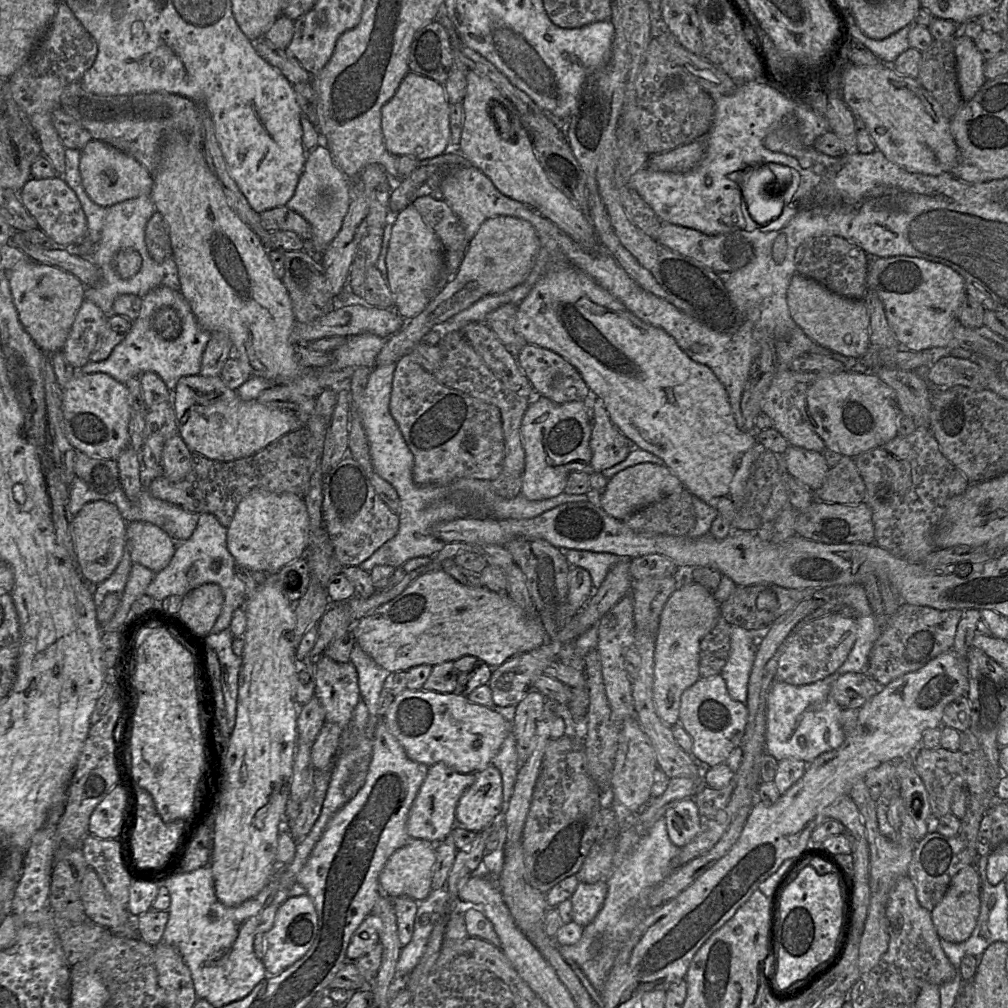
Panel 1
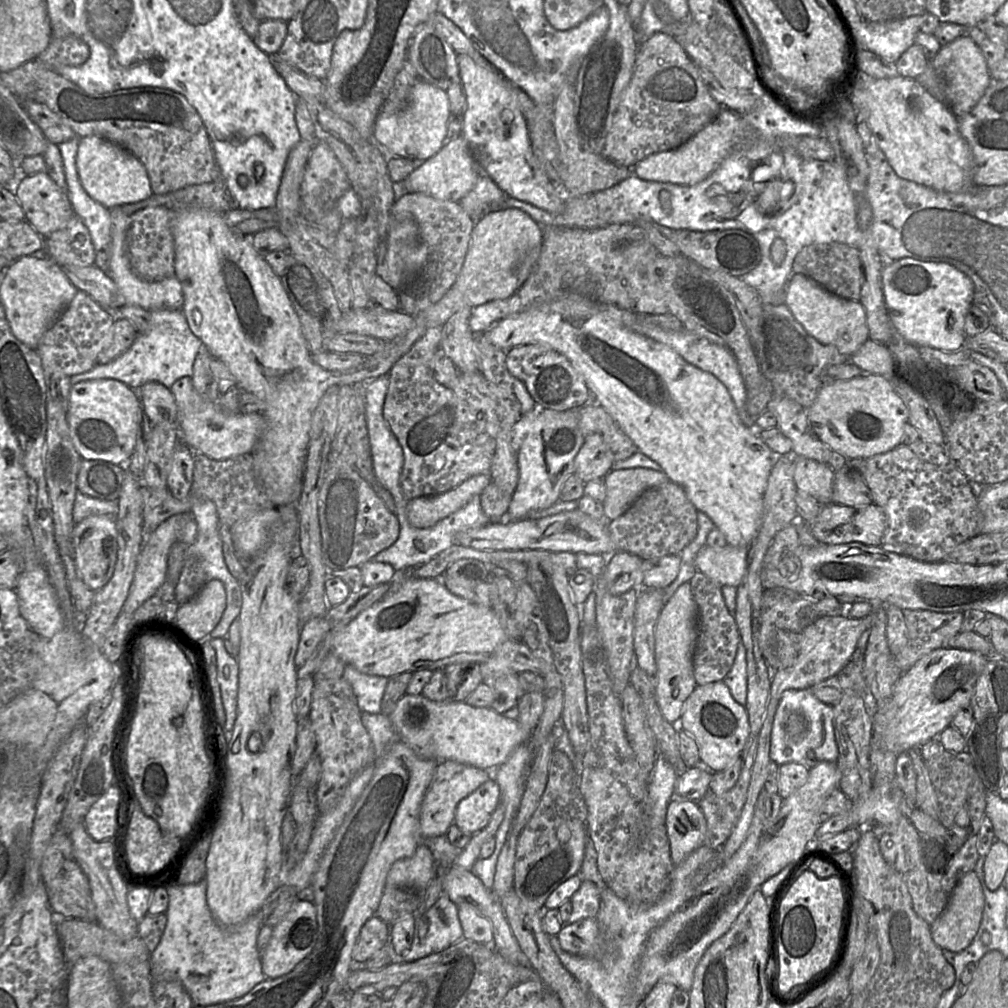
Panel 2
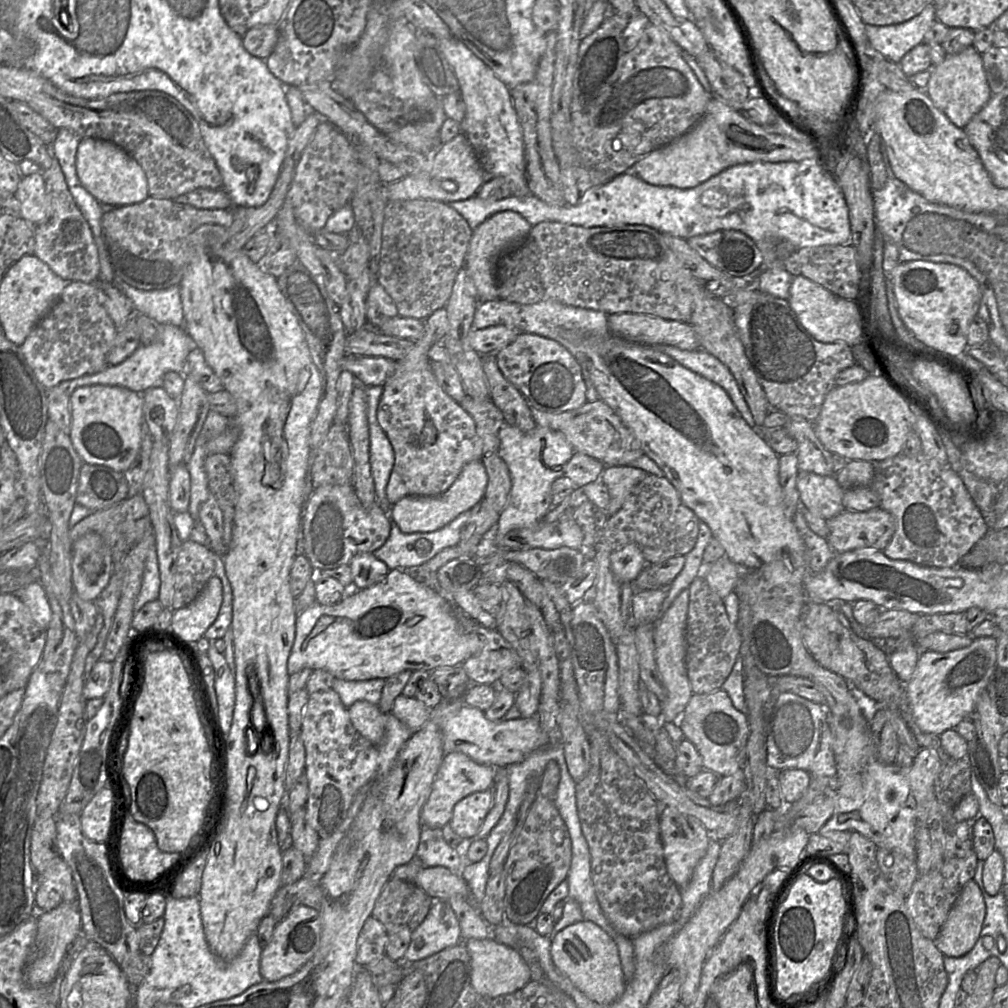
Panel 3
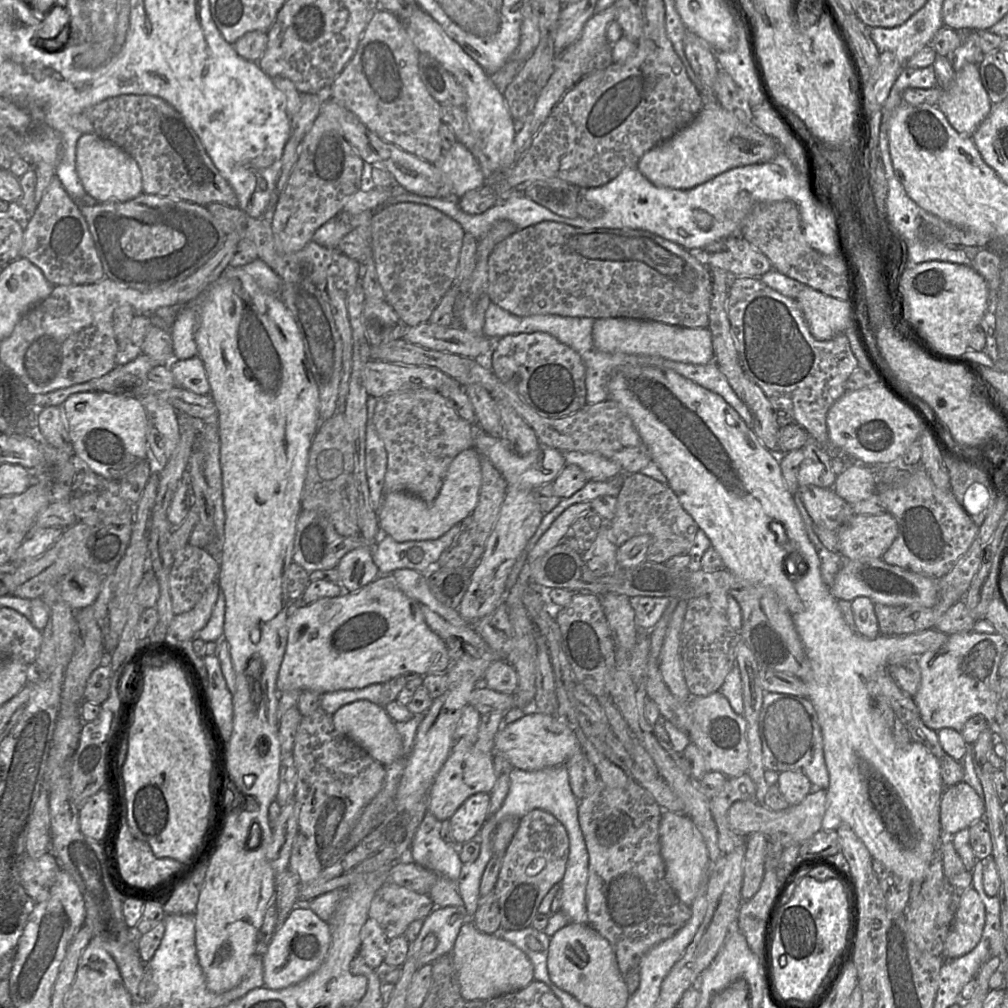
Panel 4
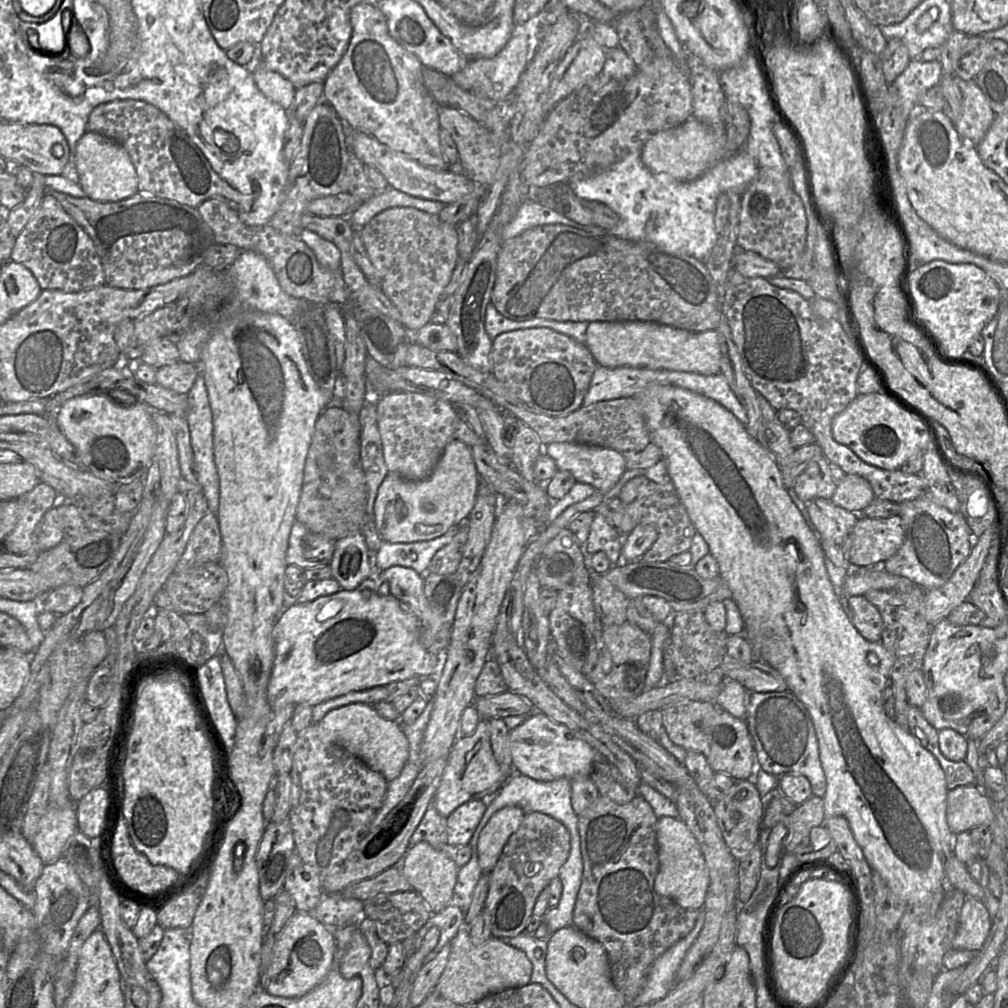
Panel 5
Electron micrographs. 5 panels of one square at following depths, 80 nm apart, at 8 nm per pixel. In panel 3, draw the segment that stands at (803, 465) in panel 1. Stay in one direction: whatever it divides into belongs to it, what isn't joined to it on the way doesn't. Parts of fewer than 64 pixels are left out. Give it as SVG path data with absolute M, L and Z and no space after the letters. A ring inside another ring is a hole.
M798 471L796 486L800 504L816 516L828 520L845 510L842 502L844 490L835 475Z

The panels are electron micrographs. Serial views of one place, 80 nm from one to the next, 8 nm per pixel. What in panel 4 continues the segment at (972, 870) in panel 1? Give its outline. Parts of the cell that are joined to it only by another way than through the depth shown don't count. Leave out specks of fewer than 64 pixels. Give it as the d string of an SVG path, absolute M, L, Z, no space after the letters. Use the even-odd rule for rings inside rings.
M969 887L960 899L942 956L958 958L973 950L982 938L985 916L985 906L979 894Z

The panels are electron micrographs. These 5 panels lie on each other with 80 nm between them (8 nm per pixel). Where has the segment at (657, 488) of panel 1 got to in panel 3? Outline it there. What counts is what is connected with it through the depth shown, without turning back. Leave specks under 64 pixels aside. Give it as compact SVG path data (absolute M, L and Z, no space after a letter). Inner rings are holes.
M606 466L600 481L608 489L610 502L606 509L608 517L614 515L623 505L632 488L649 473L631 466Z

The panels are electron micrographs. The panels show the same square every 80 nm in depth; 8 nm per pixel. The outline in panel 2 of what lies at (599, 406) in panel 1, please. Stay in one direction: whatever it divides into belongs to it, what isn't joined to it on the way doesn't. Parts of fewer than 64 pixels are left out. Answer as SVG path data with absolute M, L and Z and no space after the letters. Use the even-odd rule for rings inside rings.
M592 433L584 438L582 447L575 456L574 473L586 483L595 478L603 478L614 463L611 450L600 434Z

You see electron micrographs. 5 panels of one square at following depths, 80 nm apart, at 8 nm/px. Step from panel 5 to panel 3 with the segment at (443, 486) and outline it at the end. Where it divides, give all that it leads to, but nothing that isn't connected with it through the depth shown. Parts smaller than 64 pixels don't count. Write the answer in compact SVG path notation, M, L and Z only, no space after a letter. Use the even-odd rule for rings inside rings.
M471 461L463 467L447 491L436 497L405 496L390 507L389 517L405 534L428 533L439 530L461 513L476 506L484 497L487 482L488 477L482 461Z

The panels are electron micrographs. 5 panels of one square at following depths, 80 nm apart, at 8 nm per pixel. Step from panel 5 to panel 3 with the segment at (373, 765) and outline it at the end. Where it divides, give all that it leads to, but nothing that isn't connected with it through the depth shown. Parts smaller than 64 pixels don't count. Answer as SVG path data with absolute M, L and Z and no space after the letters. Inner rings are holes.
M358 701L348 708L354 728L374 746L379 746L385 734L385 713L378 705Z

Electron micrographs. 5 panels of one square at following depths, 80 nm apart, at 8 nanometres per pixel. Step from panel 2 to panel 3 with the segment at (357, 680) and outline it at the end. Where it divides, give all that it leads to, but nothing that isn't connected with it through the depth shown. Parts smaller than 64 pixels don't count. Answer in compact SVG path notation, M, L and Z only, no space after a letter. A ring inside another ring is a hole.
M334 679L331 688L339 695L343 705L349 708L358 701L366 701L373 705L378 705L384 684L384 679L364 681Z

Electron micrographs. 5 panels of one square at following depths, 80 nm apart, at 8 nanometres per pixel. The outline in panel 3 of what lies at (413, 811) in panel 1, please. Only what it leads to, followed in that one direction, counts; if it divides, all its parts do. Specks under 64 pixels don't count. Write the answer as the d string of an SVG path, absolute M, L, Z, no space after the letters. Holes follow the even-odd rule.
M461 752L445 754L433 781L430 795L421 811L421 828L427 826L442 829L444 825L450 823L453 809L460 800L474 792L493 789L495 770L493 766L478 763Z

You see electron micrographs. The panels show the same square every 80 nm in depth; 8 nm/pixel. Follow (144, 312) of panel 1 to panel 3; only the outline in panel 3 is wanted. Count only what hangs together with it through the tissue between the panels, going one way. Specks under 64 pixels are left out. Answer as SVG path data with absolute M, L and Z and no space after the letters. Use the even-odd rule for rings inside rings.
M160 324L158 338L152 344L141 344L120 364L108 365L97 373L63 381L58 384L58 388L70 396L78 387L102 384L124 387L142 395L149 388L163 387L163 377L167 372L174 371L182 374L186 367L187 357L194 348L196 344L184 327Z

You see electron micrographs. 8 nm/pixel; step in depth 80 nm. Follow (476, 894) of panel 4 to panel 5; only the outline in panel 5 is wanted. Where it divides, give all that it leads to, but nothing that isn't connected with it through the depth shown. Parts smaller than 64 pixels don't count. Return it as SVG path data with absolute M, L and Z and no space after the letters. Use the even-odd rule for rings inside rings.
M474 832L469 845L472 848L472 856L467 864L460 867L457 882L454 888L453 899L468 902L468 909L472 902L474 890L483 875L478 859L477 839L481 832Z

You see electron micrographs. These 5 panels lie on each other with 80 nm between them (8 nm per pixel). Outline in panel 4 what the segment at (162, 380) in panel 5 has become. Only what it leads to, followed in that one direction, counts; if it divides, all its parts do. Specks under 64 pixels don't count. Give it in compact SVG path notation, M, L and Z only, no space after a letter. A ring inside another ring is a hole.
M198 354L188 359L173 359L167 366L175 378L176 386L195 394L209 394L208 376Z

